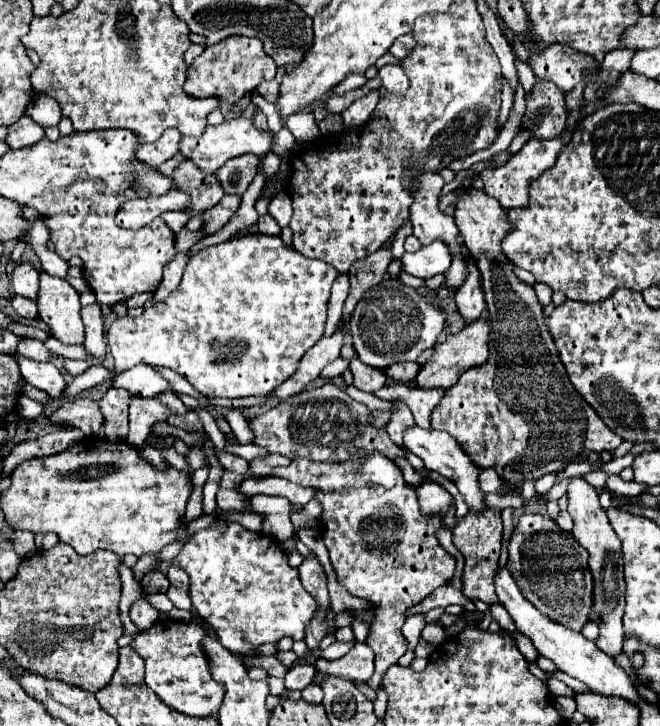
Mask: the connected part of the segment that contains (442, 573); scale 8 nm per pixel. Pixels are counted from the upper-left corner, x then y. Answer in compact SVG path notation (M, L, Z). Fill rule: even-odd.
M371 454L361 460L351 458L339 464L315 464L305 458L297 458L285 468L281 466L273 468L273 476L287 478L301 486L317 488L317 500L325 508L321 514L321 520L323 520L321 536L329 550L331 564L339 576L339 582L353 596L375 602L377 620L371 624L371 636L367 640L367 644L375 652L375 672L369 678L367 686L377 690L387 668L393 666L407 652L407 642L401 634L401 626L405 622L405 616L403 616L405 610L421 602L435 588L451 580L455 572L455 558L439 546L439 540L435 538L435 522L427 522L427 518L419 514L417 494L411 486L405 484L399 466L393 460L385 458L383 454Z

